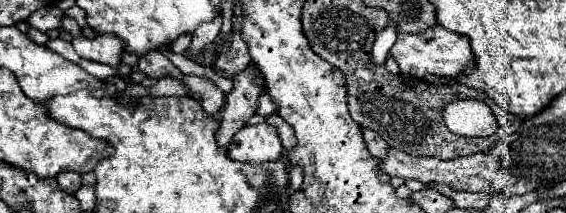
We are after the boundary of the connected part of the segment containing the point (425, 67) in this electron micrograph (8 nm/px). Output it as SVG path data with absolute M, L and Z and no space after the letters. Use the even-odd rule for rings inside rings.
M439 24L431 26L429 30L421 34L399 34L391 50L391 56L399 64L401 74L415 76L415 78L423 78L427 72L455 78L465 66L473 66L473 54L471 54L469 40L461 34L445 30Z

